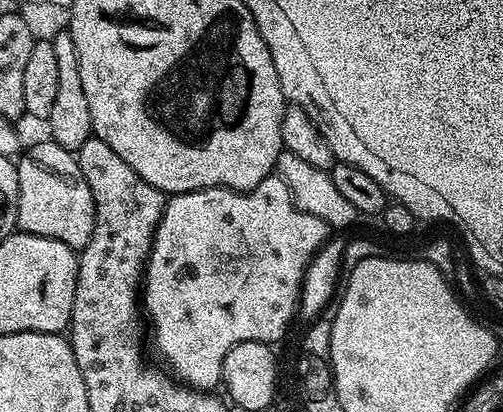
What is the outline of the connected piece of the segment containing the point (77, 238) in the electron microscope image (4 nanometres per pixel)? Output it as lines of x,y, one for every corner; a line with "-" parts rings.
49,139
38,141
30,150
28,149
16,161
17,228
23,233
56,239
69,249
80,251
86,246
88,239
92,239
96,207
92,191
88,191
88,179
84,179
84,171
80,171
77,156

